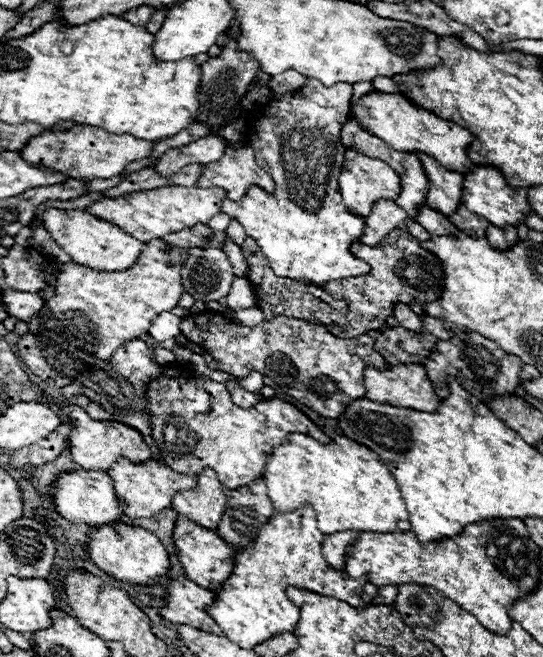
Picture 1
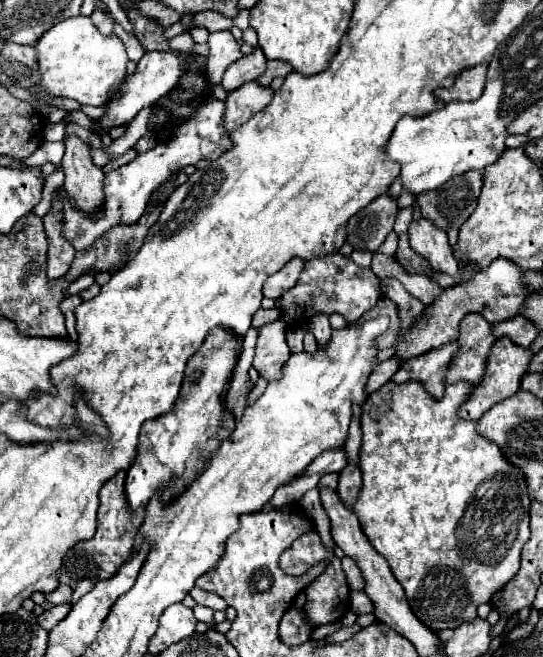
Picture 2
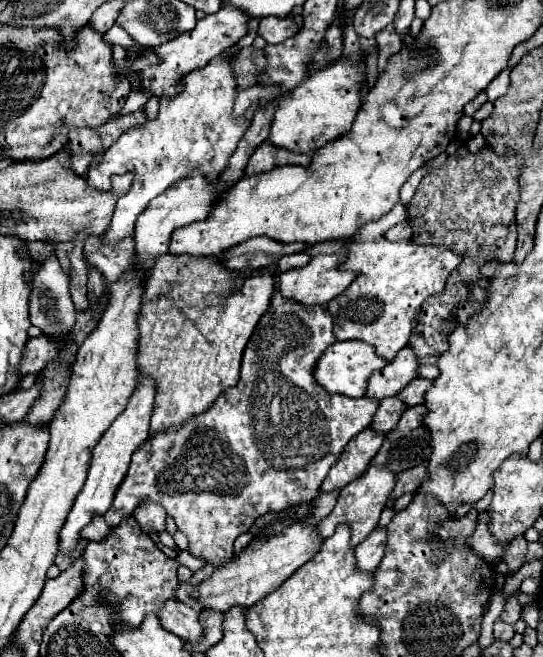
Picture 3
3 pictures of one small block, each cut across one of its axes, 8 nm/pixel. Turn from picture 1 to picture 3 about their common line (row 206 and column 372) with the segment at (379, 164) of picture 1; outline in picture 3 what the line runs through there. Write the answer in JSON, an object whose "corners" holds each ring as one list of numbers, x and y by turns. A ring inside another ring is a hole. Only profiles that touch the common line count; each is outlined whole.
{"corners":[[336,342,328,346,322,356,318,358,318,364,314,368,316,382,328,392,328,394,346,394,350,398,362,398,366,394,366,382,374,370,380,370,386,366,386,360,376,356,376,350,366,342]]}

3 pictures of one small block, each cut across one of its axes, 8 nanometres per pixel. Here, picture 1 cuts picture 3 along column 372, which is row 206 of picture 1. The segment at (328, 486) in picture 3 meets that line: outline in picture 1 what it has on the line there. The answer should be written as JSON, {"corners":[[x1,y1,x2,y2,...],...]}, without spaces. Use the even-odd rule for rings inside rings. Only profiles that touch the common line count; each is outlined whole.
{"corners":[[416,152,416,156,422,162,422,168,428,176,428,192,426,192,426,204,444,216,450,216,456,212,456,208,462,204,462,184,464,176,460,172,444,168,440,162,436,162,432,156]]}

